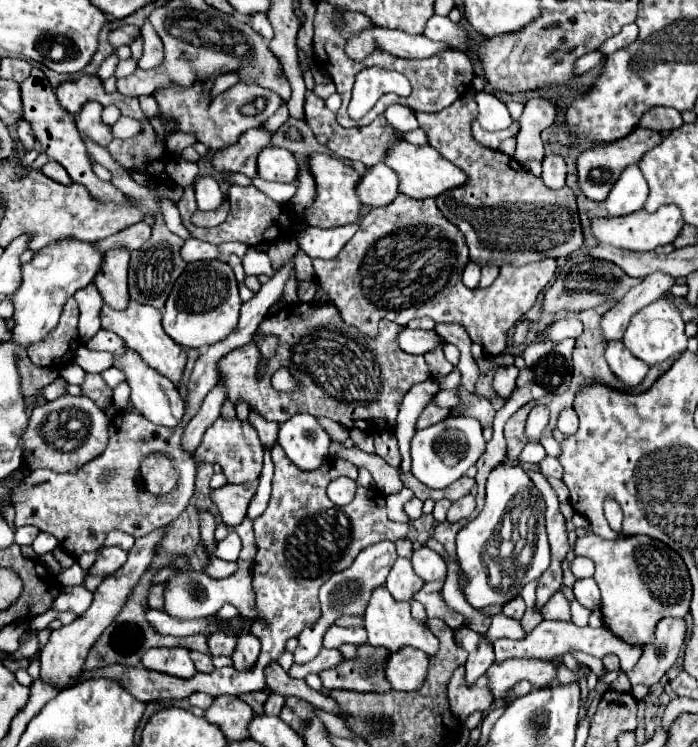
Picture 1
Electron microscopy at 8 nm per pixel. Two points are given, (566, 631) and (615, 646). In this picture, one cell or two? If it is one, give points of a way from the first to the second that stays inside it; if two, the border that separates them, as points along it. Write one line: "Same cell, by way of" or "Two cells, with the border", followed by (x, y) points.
Same cell, by way of (591, 633)

